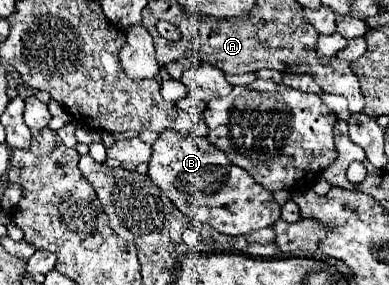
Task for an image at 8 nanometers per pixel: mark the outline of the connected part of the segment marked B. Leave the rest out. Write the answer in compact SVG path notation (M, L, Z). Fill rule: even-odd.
M171 129L161 133L153 143L149 177L179 211L225 235L245 235L269 227L281 215L281 207L273 195L263 189L263 185L255 183L245 169L231 165L227 155L221 149L215 149L205 137L179 135Z

